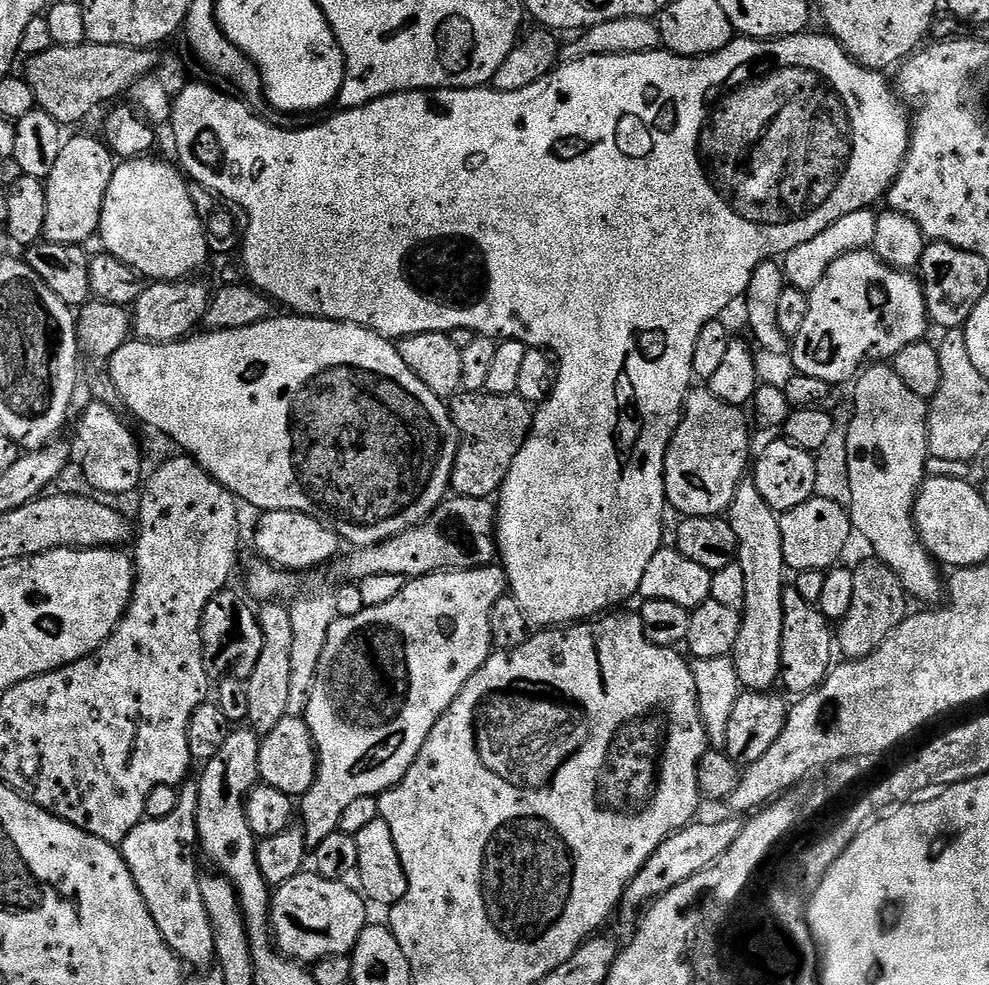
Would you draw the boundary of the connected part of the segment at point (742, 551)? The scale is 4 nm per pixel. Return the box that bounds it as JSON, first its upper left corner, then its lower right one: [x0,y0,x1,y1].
[726,482,786,689]

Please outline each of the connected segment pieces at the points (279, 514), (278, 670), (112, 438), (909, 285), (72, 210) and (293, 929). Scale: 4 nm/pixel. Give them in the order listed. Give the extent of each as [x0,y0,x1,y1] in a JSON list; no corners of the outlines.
[[256,510,342,574],[246,602,293,734],[76,403,145,498],[790,250,928,386],[43,136,118,245],[270,870,370,966]]

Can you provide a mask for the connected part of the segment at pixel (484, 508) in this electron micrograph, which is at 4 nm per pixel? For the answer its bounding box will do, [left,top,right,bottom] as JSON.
[343,495,498,582]

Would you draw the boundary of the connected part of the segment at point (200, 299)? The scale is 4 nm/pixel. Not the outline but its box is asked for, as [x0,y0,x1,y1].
[130,278,210,344]

